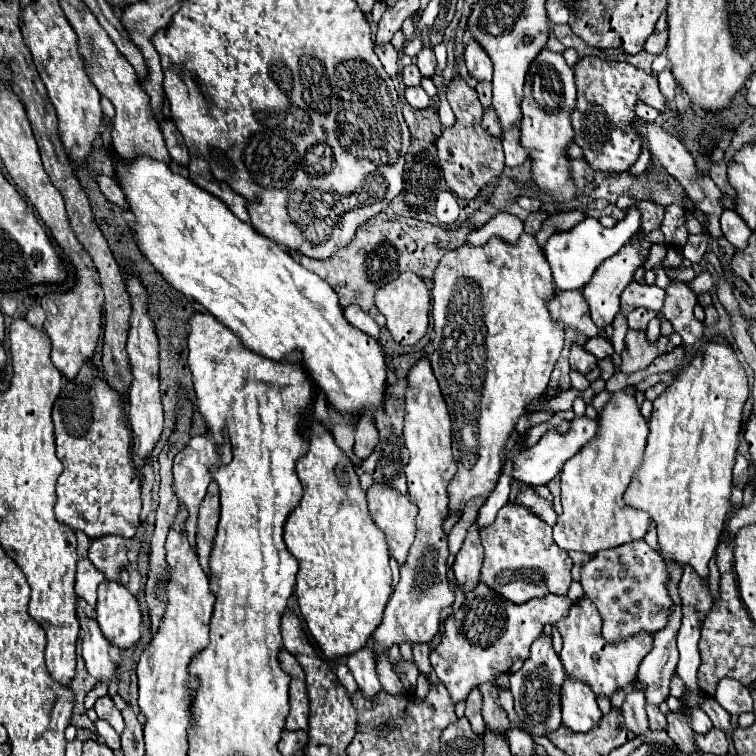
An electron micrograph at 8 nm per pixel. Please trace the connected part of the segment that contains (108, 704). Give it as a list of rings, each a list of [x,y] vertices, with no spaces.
[[[103,696],[95,702],[95,710],[97,710],[97,716],[107,720],[119,734],[125,730],[125,720],[121,716],[121,712],[117,710],[117,706],[113,704],[113,700],[109,696]]]

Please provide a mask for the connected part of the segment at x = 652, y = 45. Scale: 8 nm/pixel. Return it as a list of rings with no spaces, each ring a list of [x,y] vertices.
[[[667,30],[665,32],[659,32],[659,34],[651,34],[647,38],[647,42],[645,42],[645,50],[649,54],[655,54],[655,56],[661,54],[665,50],[665,46],[667,46]]]

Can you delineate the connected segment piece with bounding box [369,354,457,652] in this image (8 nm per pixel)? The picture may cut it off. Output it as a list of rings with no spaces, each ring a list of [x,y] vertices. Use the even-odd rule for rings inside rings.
[[[429,354],[419,358],[407,376],[407,410],[405,410],[405,424],[403,424],[403,440],[409,450],[409,464],[405,468],[409,496],[413,504],[419,508],[417,514],[417,538],[409,550],[405,564],[401,566],[401,580],[395,586],[383,622],[375,628],[373,640],[369,646],[377,652],[377,644],[389,648],[391,644],[399,644],[403,640],[409,642],[431,642],[431,638],[439,630],[439,616],[443,608],[449,608],[455,600],[449,582],[445,578],[445,562],[449,556],[447,550],[447,536],[441,528],[443,520],[447,518],[447,486],[457,472],[455,458],[451,454],[451,418],[445,398],[441,394],[439,382],[431,370]]]

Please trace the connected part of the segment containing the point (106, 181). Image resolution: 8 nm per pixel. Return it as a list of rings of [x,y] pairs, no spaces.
[[[99,176],[97,178],[97,182],[99,182],[99,188],[101,188],[101,192],[113,202],[113,204],[117,204],[117,206],[121,206],[121,208],[127,208],[127,200],[125,200],[125,194],[123,194],[123,190],[119,188],[119,184],[115,182],[115,178],[109,178],[109,176]]]

